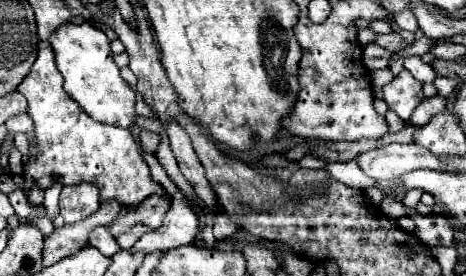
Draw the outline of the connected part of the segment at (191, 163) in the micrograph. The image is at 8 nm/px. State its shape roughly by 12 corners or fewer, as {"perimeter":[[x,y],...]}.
{"perimeter":[[176,119],[166,123],[170,147],[182,175],[208,207],[216,205],[204,167],[186,129]]}

